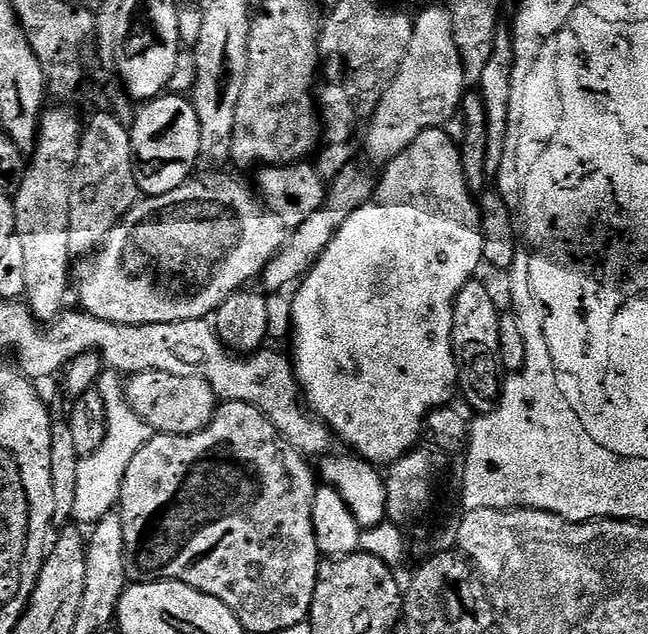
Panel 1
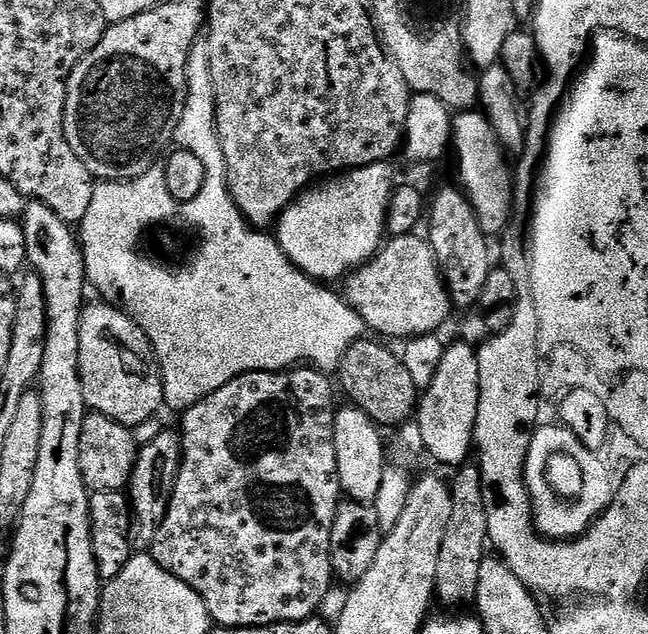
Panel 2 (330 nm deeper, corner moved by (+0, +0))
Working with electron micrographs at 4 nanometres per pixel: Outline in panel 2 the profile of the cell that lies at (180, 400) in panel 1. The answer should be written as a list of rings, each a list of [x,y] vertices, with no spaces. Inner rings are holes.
[[[92,303],[85,307],[78,330],[78,370],[82,378],[82,394],[89,409],[106,414],[106,418],[124,424],[127,428],[139,429],[141,424],[147,424],[153,419],[152,415],[159,408],[165,407],[163,374],[150,338],[143,332],[142,326],[119,307]]]

